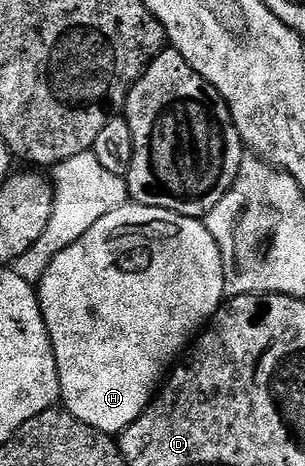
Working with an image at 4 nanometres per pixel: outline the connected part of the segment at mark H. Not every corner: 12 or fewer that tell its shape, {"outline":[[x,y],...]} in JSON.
{"outline":[[128,203],[37,292],[67,412],[118,435],[224,304],[200,218]]}

